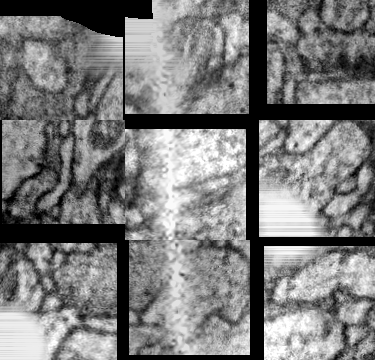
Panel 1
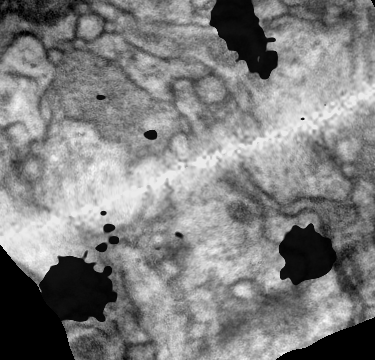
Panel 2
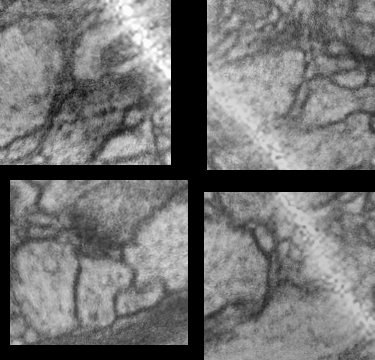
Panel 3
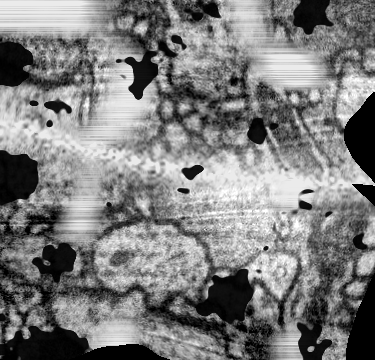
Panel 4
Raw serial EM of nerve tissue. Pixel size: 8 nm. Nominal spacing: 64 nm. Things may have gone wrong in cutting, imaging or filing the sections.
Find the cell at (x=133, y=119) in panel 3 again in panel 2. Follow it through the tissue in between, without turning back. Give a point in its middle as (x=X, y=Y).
(x=183, y=89)

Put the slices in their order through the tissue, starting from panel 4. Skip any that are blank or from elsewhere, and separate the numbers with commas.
4, 2, 1, 3

